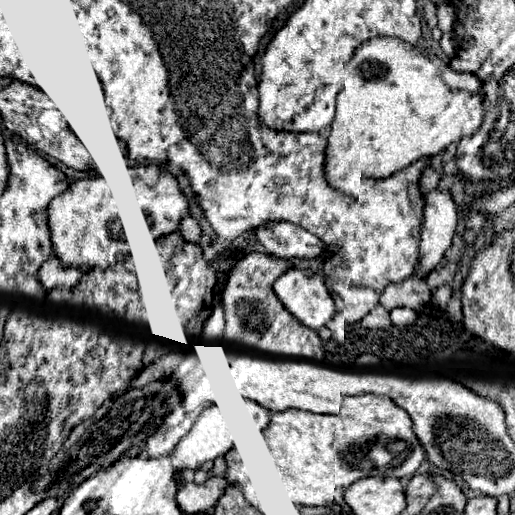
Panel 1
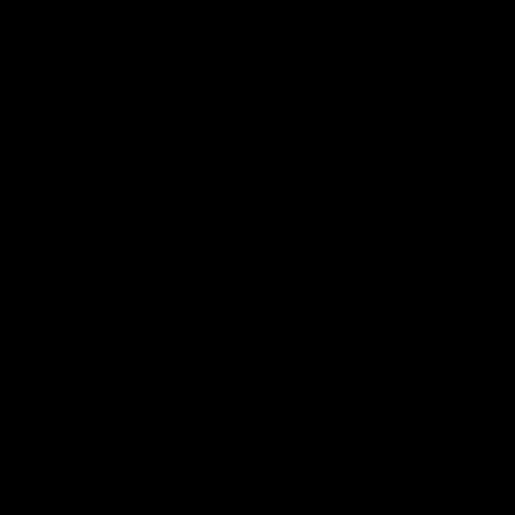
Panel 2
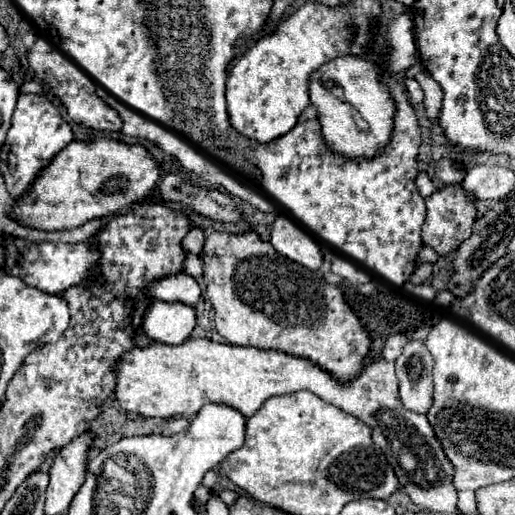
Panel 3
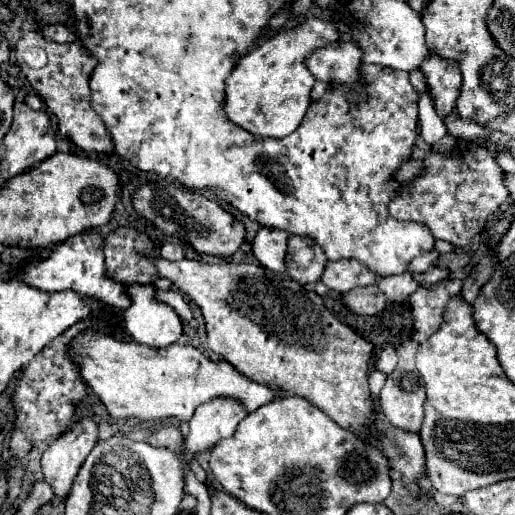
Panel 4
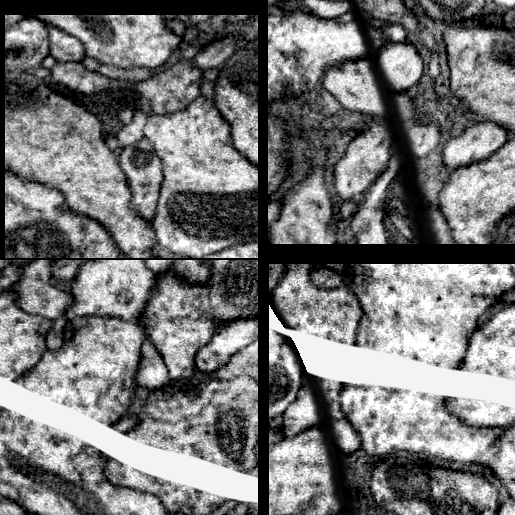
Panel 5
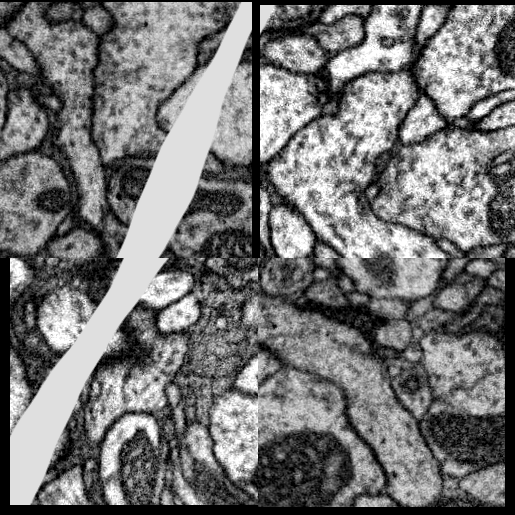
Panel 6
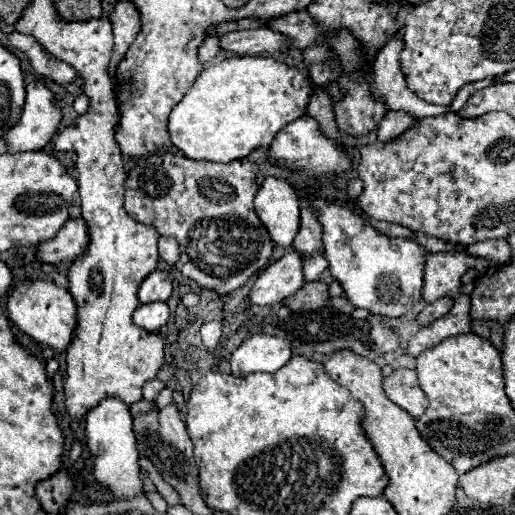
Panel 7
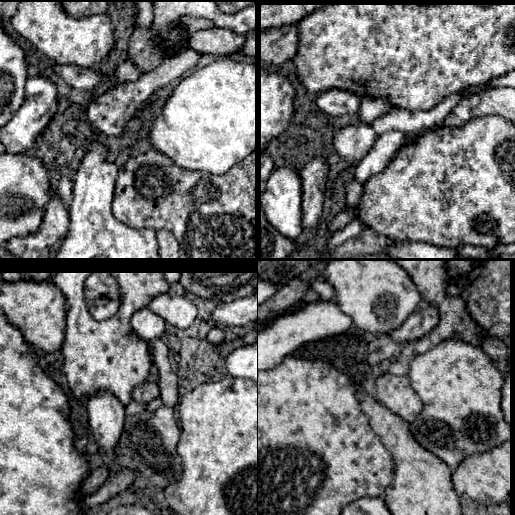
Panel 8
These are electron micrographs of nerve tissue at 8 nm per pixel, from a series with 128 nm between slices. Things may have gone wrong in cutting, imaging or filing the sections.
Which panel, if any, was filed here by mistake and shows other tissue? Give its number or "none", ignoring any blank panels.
none

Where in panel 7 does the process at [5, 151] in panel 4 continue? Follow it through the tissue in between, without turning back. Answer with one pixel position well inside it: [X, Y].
[42, 113]

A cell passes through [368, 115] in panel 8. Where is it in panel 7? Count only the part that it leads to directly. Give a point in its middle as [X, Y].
[389, 85]

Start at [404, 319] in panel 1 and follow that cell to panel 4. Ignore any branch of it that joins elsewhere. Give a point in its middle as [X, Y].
[397, 289]

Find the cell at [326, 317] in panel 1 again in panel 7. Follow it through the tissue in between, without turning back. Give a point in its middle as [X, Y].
[277, 206]

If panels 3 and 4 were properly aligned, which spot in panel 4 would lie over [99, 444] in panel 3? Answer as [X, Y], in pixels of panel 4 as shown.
[94, 451]

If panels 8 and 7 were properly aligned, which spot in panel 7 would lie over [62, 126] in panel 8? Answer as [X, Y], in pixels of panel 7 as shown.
[65, 124]

